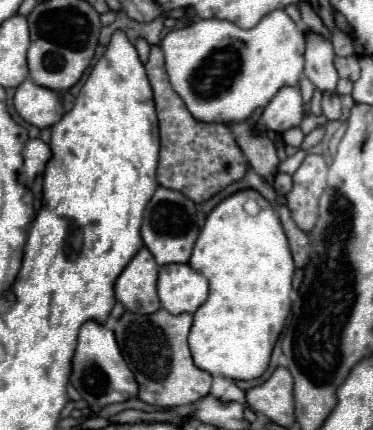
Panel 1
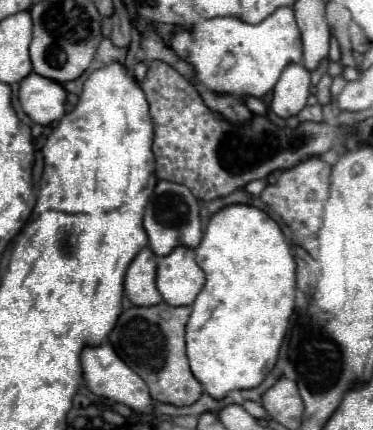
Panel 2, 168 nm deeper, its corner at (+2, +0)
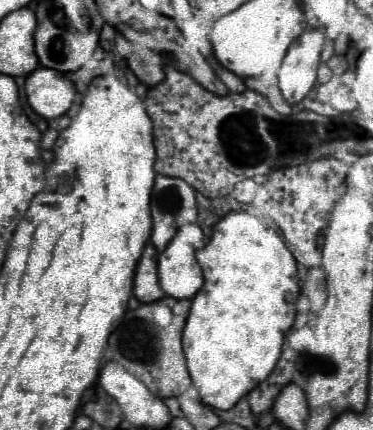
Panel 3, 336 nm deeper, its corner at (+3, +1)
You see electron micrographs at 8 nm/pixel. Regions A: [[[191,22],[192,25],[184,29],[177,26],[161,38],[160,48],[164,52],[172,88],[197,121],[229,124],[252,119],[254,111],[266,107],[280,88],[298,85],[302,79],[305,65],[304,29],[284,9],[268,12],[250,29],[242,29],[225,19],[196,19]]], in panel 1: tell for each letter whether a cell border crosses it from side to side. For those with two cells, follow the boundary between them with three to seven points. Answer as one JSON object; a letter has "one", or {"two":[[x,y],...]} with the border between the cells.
{"A":"one"}

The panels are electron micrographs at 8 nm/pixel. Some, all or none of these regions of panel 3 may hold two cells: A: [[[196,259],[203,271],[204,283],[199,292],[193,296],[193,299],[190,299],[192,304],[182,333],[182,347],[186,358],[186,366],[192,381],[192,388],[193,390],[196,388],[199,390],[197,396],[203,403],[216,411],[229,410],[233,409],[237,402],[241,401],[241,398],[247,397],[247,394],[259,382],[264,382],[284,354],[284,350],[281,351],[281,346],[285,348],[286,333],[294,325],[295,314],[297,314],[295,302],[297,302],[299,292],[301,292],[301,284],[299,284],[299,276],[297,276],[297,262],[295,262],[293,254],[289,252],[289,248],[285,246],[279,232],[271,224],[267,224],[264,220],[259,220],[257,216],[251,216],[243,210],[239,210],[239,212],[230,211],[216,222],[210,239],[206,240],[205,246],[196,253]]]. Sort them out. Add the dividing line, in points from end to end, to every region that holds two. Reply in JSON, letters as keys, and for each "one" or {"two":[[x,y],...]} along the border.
{"A":"one"}

